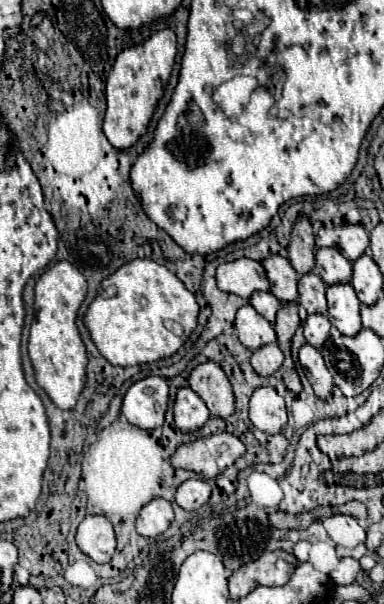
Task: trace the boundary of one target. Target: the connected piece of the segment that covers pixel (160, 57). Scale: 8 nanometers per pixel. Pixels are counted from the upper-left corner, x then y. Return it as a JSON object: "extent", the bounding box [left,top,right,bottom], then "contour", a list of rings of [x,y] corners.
{"extent":[104,29,176,151],"contour":[[[172,29],[158,31],[148,41],[136,47],[128,47],[116,57],[106,83],[108,109],[104,115],[104,133],[114,149],[128,151],[148,131],[150,119],[170,79],[174,59],[176,59],[176,35]]]}

